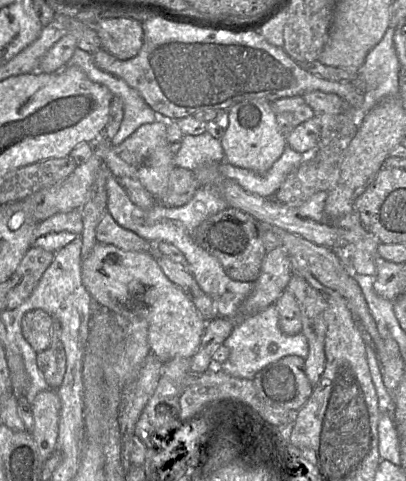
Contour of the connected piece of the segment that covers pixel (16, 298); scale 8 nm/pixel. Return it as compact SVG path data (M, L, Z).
M30 247L16 271L9 278L5 310L20 306L33 292L42 275L54 259L54 253L39 247Z

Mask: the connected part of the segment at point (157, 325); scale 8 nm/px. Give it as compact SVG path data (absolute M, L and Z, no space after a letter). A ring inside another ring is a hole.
M96 242L81 263L82 283L94 302L124 317L139 317L148 323L150 350L162 363L175 357L191 358L199 348L207 322L194 303L162 271L149 252L126 251Z

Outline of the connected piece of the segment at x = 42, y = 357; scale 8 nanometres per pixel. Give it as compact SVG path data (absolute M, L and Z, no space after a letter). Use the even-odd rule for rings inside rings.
M58 320L52 322L52 343L50 347L38 353L37 363L45 381L54 389L58 389L66 372L65 347L60 337L61 326Z

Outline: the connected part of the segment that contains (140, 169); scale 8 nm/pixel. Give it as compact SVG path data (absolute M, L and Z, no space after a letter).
M159 118L153 123L141 125L121 144L110 149L104 163L117 179L137 179L154 198L159 198L165 193L169 174L175 166L174 155L167 140L167 121Z

